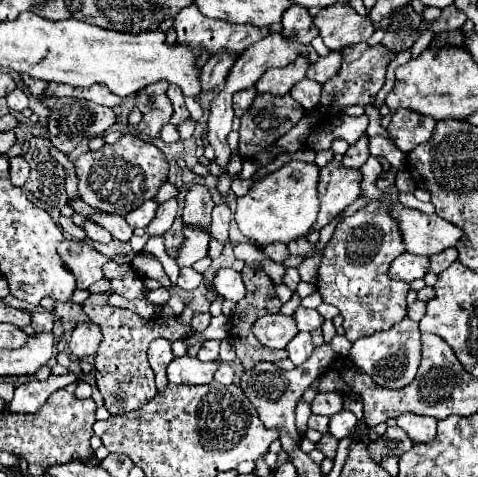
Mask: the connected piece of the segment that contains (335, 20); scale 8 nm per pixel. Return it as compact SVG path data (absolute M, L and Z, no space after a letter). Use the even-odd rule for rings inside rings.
M333 4L321 8L313 22L329 50L341 50L351 44L367 42L375 32L369 16L357 14L349 4Z

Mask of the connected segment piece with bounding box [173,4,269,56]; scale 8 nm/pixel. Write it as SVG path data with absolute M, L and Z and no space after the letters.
M195 4L187 6L185 10L181 10L175 18L173 18L173 28L177 32L177 42L183 46L191 46L193 52L199 56L201 48L207 48L209 54L215 54L217 50L233 50L237 54L241 54L247 46L251 46L253 42L259 42L261 38L267 36L267 28L257 28L257 26L249 26L249 24L229 24L225 20L213 20L203 16Z

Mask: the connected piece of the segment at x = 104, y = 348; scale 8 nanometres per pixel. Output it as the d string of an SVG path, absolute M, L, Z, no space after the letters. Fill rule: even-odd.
M91 294L85 302L81 302L83 312L91 322L99 324L103 330L103 342L99 344L95 356L95 380L97 388L105 400L105 408L111 416L121 416L145 406L157 394L155 376L147 362L147 348L153 340L165 338L169 342L191 338L195 332L189 324L183 324L177 316L159 320L159 318L141 318L131 310L121 310L109 304L107 294Z

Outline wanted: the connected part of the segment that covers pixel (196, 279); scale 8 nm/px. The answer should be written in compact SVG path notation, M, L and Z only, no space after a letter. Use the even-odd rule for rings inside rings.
M181 268L177 286L183 290L195 290L201 284L201 280L203 280L203 276L199 272L195 272L193 268Z

